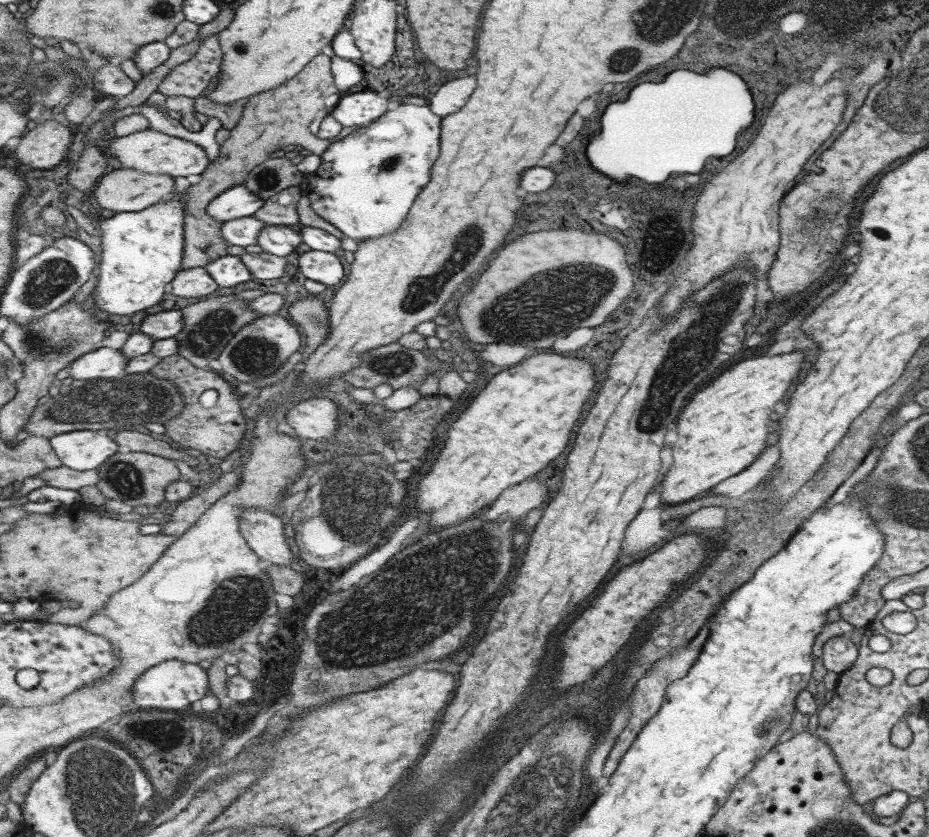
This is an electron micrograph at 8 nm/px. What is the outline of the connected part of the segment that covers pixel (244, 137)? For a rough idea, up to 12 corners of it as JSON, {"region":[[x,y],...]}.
{"region":[[331,52],[253,95],[219,158],[183,195],[182,268],[227,256],[210,215],[277,150],[322,154],[311,124],[337,94]]}

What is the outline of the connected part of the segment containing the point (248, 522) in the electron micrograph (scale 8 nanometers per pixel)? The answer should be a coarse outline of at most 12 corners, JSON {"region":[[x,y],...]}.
{"region":[[253,507],[242,514],[243,537],[272,565],[293,559],[283,522]]}

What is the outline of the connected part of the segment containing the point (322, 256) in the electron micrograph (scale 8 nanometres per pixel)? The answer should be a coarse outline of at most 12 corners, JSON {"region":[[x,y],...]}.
{"region":[[313,250],[298,258],[308,279],[338,285],[345,266],[333,252]]}

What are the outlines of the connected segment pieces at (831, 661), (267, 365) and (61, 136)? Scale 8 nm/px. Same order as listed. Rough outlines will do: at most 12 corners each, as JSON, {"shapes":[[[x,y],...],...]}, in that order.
{"shapes":[[[832,636],[822,645],[821,668],[841,674],[857,660],[849,637]],[[263,315],[219,355],[221,373],[261,380],[301,348],[299,330]],[[60,112],[31,125],[13,156],[51,172],[65,160],[73,128]]]}

